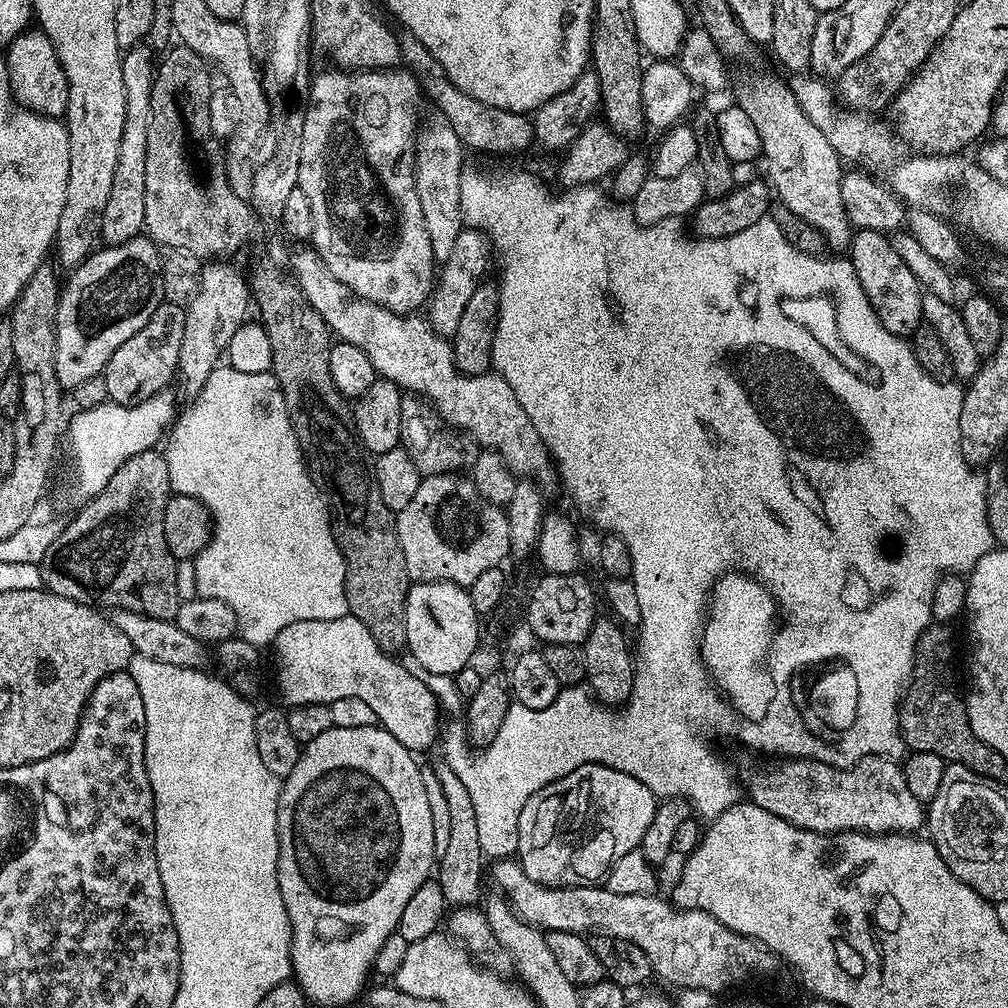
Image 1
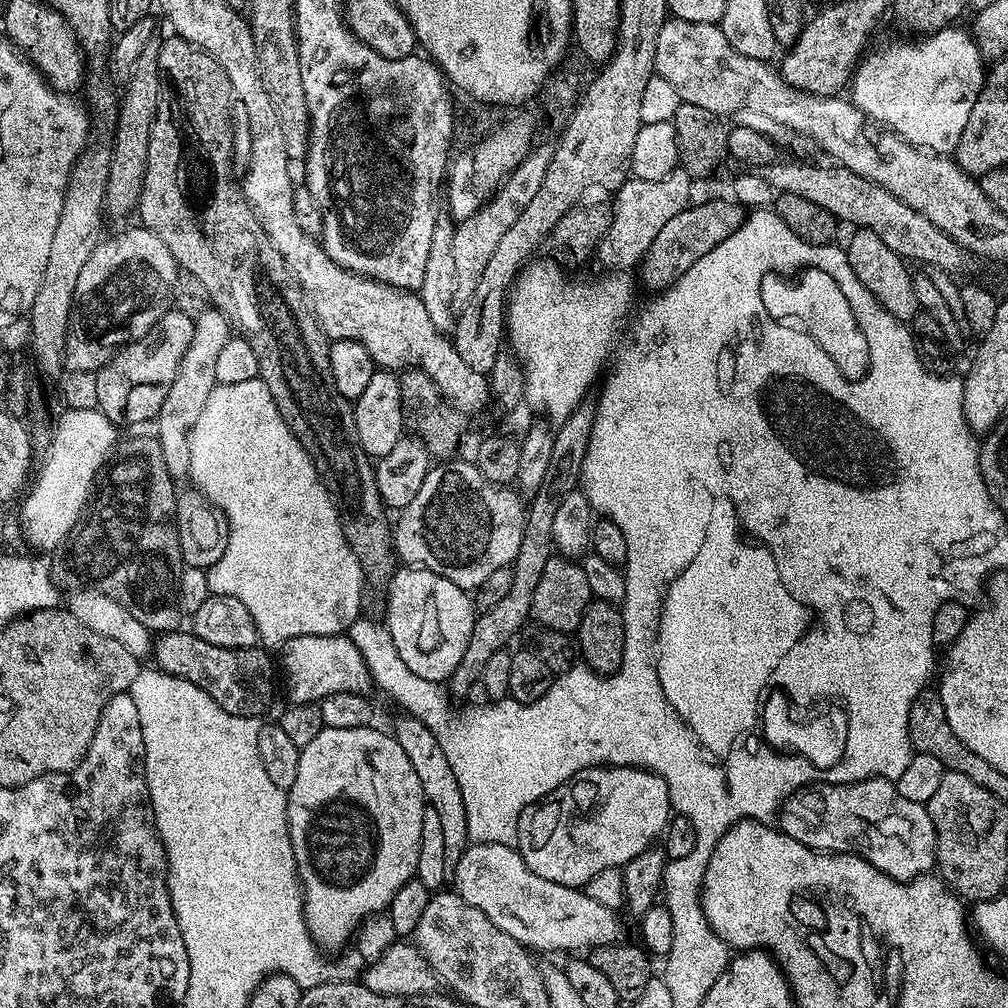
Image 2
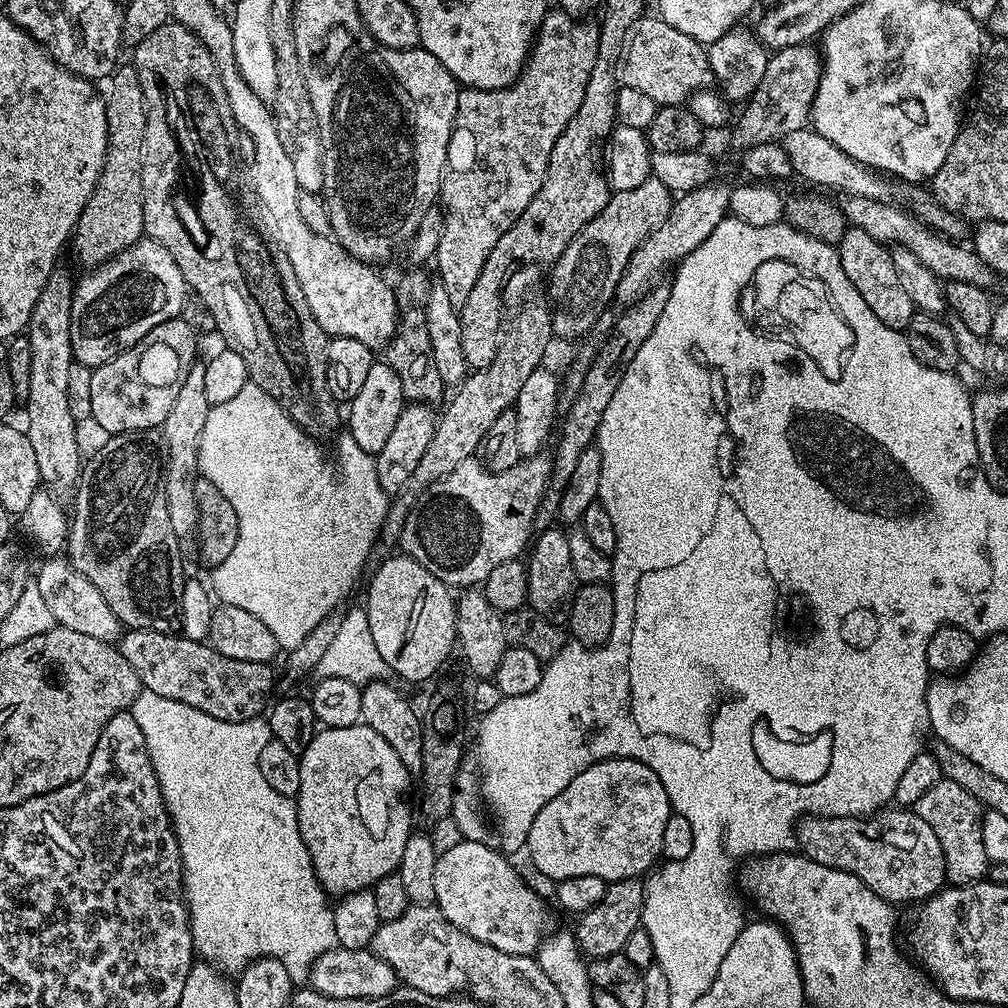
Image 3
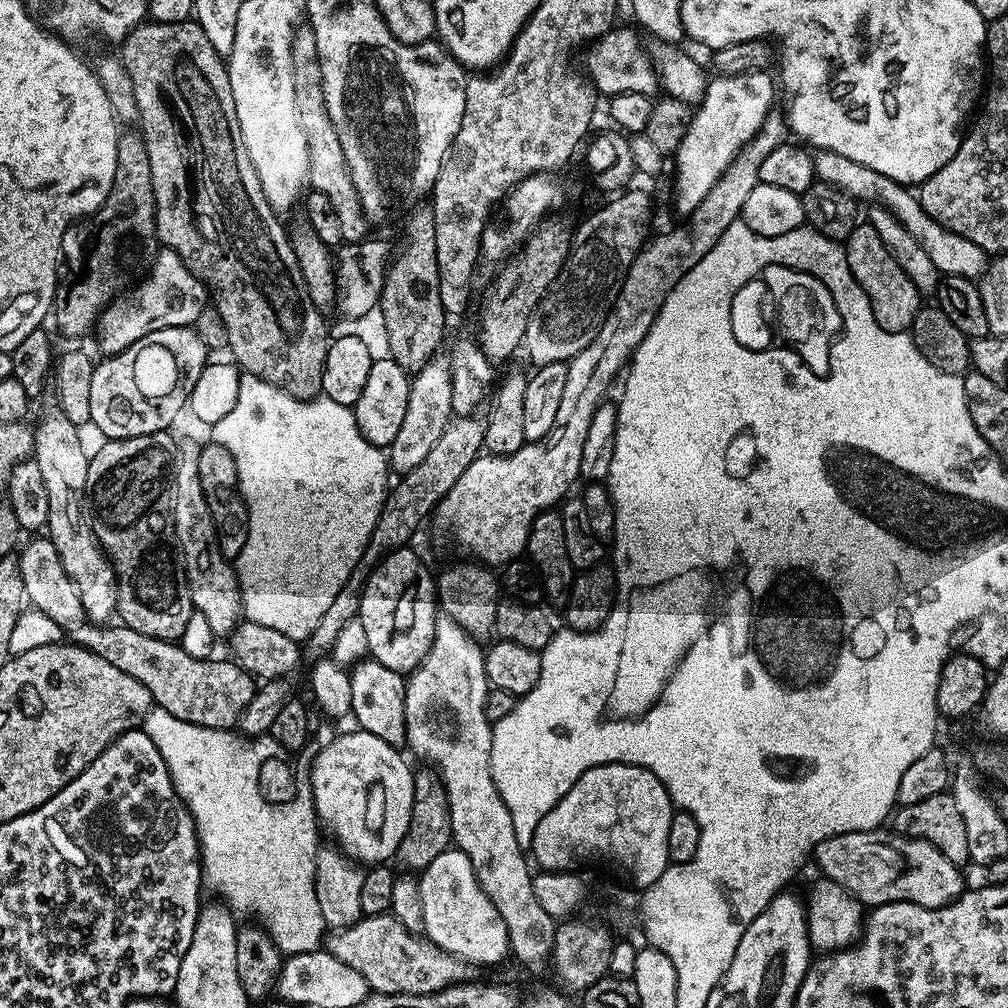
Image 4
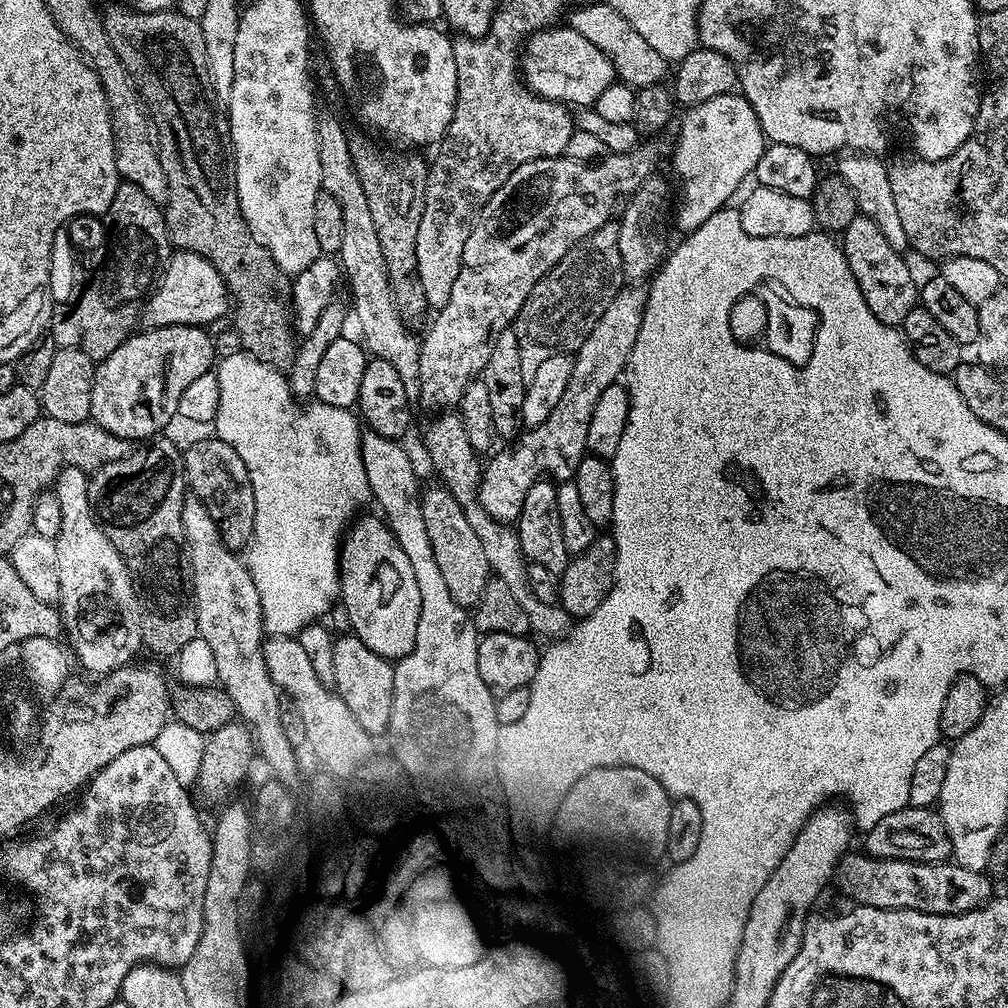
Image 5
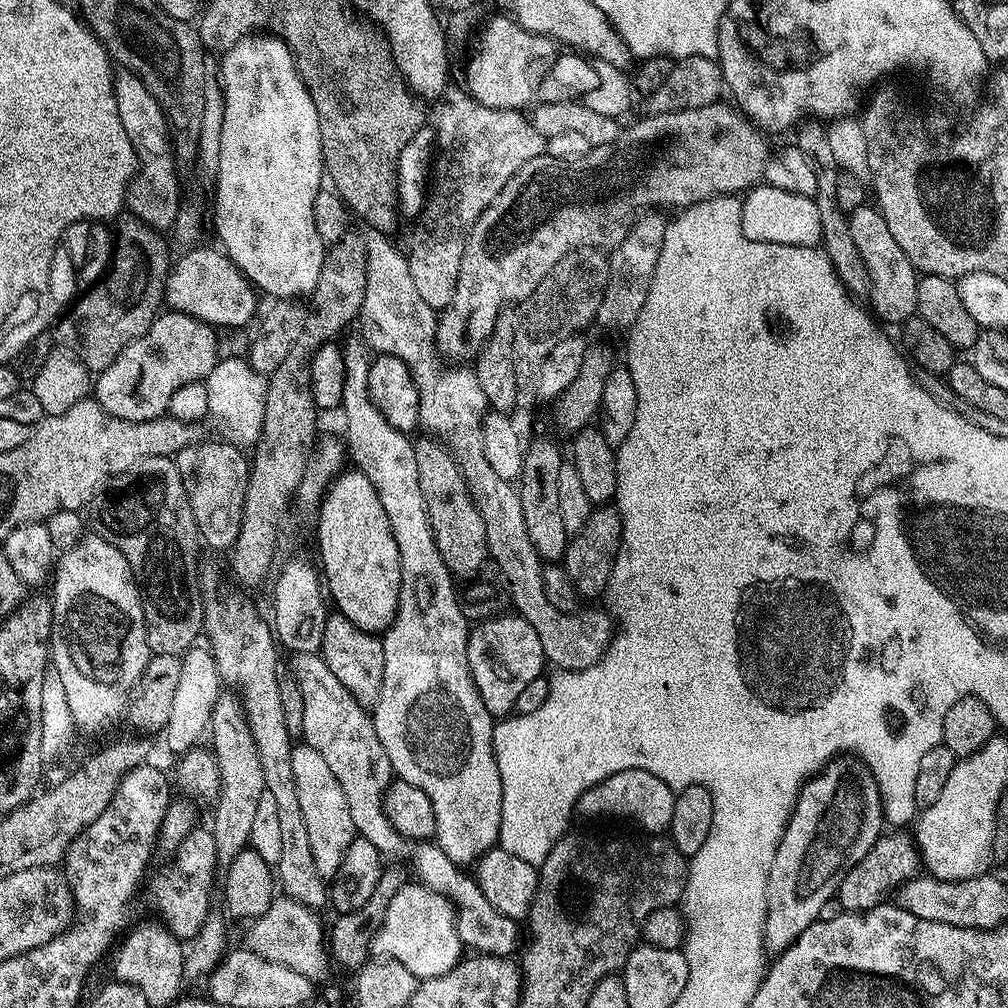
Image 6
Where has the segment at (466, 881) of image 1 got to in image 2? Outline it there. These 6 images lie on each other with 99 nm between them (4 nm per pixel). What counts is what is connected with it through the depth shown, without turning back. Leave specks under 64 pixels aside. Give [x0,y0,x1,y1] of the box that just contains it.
[394,714,470,866]

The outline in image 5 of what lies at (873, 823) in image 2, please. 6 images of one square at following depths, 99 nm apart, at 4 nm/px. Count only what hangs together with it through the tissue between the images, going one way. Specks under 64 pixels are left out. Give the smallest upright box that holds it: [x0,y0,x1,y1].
[838,855,993,916]

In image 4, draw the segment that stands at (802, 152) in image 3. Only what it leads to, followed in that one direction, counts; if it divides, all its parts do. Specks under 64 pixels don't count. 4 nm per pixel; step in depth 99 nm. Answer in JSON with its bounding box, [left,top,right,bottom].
[812,150,989,281]

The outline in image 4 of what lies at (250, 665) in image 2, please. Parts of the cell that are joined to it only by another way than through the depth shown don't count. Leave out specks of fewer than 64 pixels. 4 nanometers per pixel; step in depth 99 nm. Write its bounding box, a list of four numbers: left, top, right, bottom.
[68,620,256,729]

